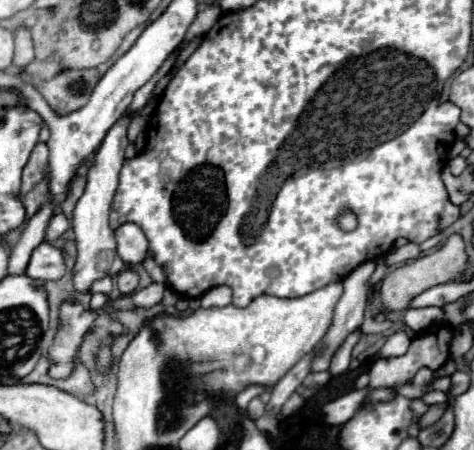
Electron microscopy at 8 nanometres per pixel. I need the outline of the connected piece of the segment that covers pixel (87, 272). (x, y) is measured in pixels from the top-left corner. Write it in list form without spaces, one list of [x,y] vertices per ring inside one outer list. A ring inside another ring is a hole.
[[[120,119],[104,137],[102,147],[96,151],[94,165],[90,167],[88,173],[88,185],[84,195],[80,197],[76,209],[74,209],[74,219],[72,227],[76,233],[76,245],[78,245],[78,255],[76,255],[76,265],[74,265],[74,289],[78,293],[88,293],[90,285],[102,277],[116,277],[122,271],[122,261],[116,253],[116,241],[114,241],[114,231],[110,227],[110,205],[112,197],[118,187],[118,173],[124,163],[124,151],[128,147],[126,139],[126,127],[130,119]]]

